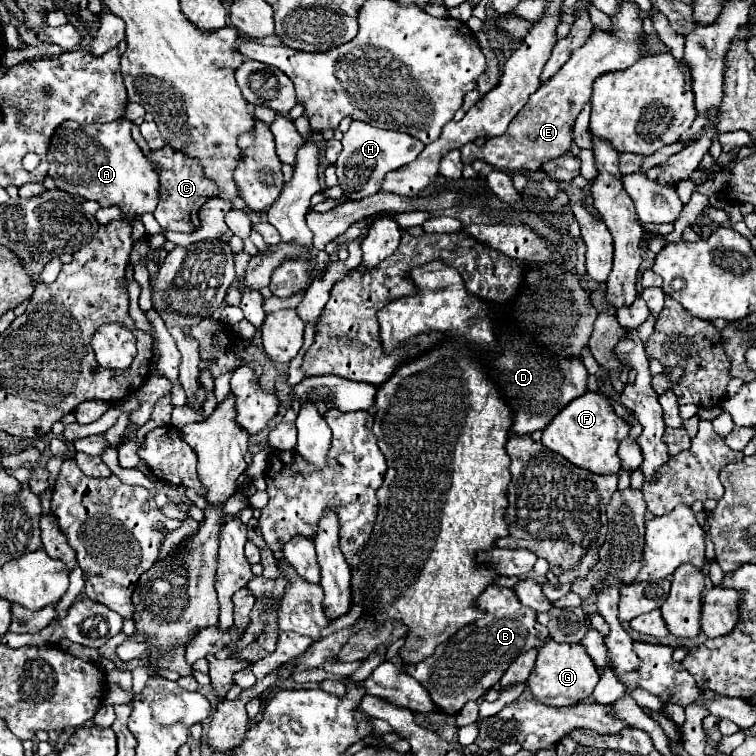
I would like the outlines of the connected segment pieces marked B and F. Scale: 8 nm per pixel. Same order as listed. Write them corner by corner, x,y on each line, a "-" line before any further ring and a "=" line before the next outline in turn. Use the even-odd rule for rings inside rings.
496,584
488,586
488,590
478,596
478,606
486,610
482,620
458,630
450,642
438,646
438,650
424,662
406,666
406,672
430,692
434,704
442,706
446,714
458,714
468,700
478,700
488,688
498,684
500,676
520,654
544,644
548,638
548,630
538,624
536,612
522,606
512,588
=
586,392
568,406
564,406
552,418
552,422
542,430
542,444
552,452
562,454
580,468
586,468
596,474
614,474
622,468
616,450
620,440
624,440
628,432
630,432
628,422
614,412
612,404
604,394

